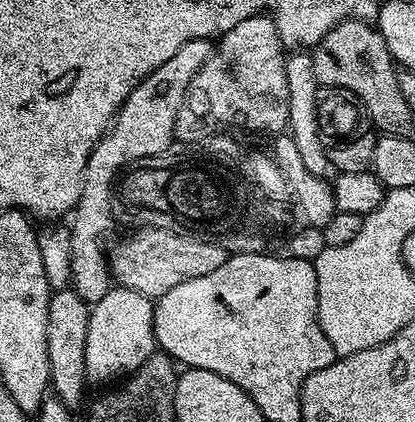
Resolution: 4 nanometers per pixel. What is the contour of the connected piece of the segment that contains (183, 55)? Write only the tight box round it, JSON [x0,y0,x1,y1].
[68,39,211,303]

